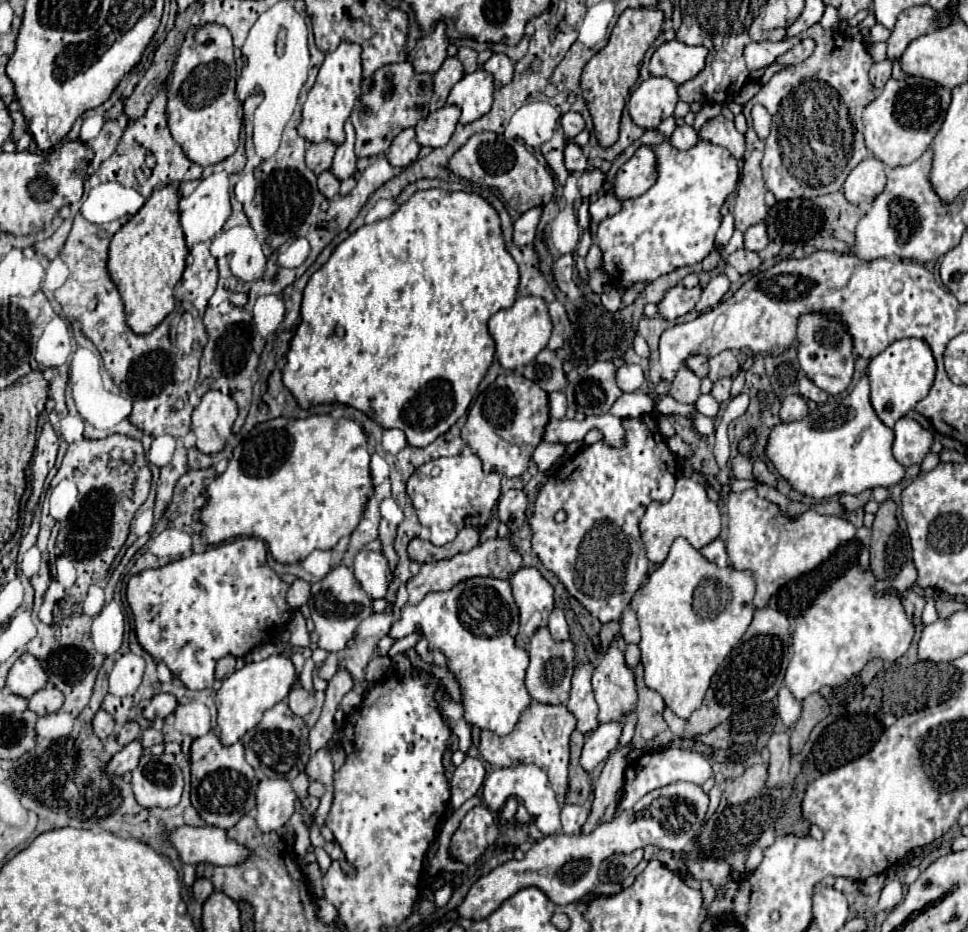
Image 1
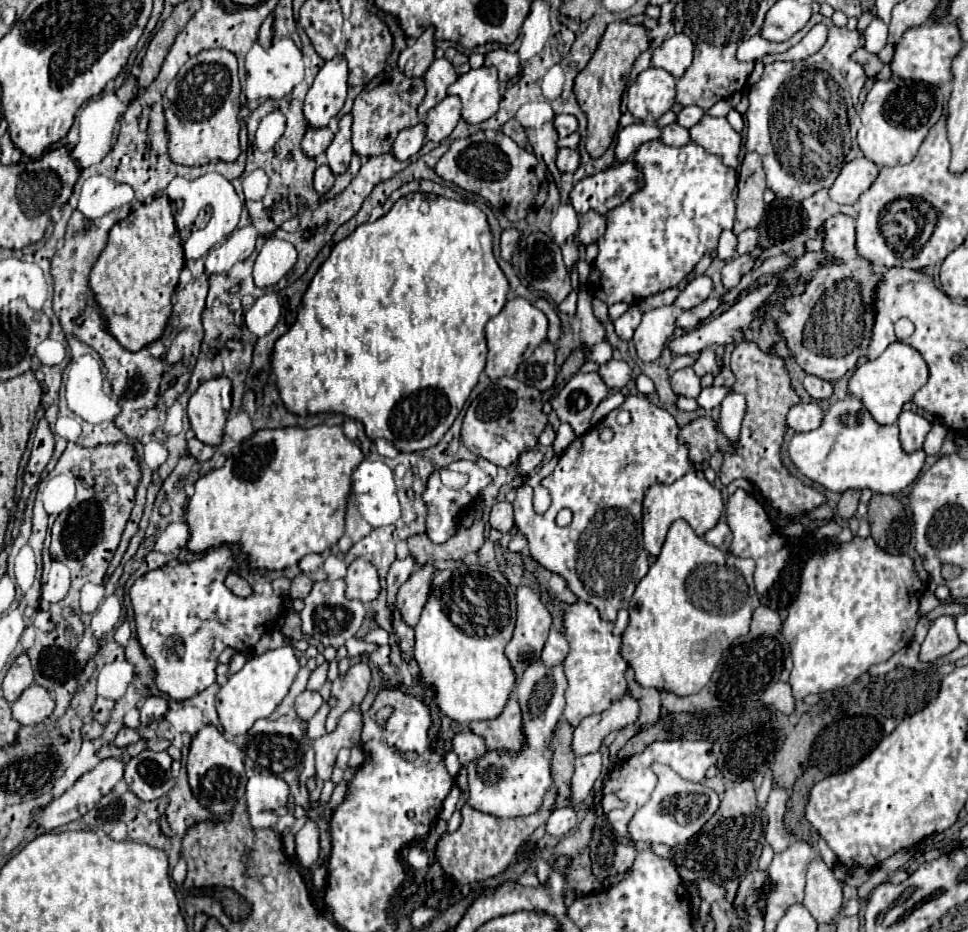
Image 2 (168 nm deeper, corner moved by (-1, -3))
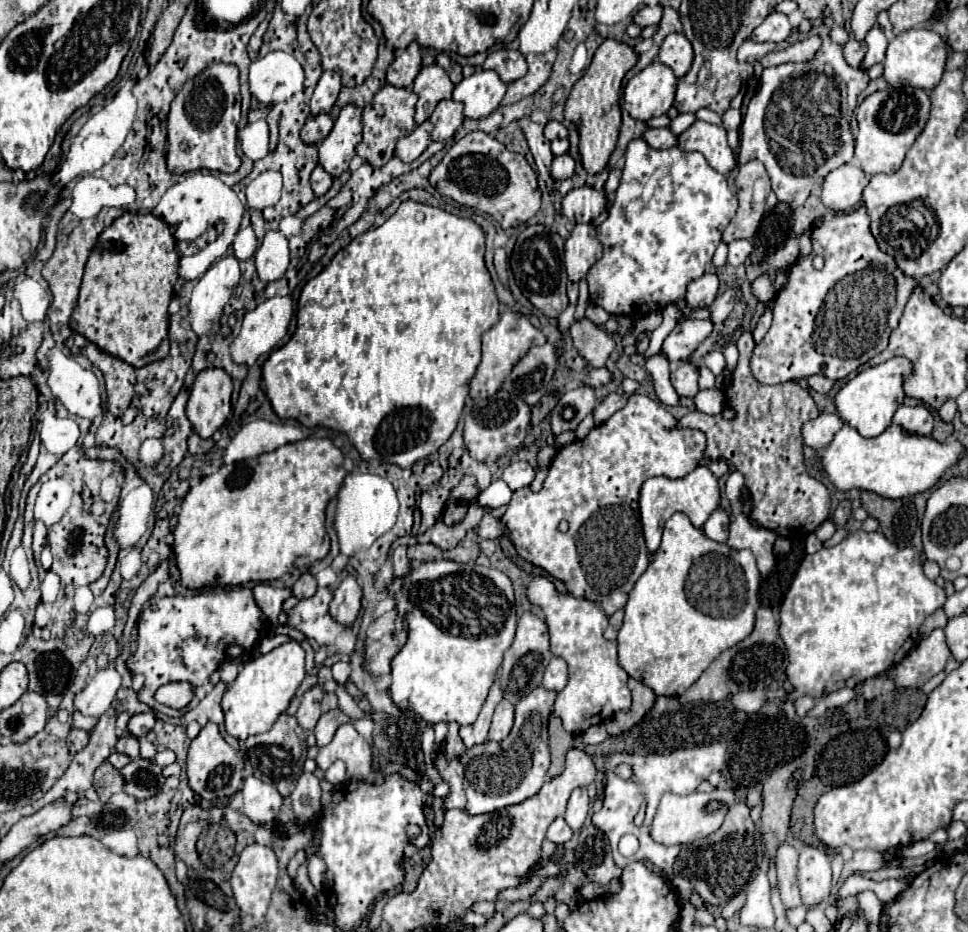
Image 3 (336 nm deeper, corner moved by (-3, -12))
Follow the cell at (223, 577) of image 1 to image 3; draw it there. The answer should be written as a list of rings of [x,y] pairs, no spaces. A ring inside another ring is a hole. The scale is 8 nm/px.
[[[233,587],[227,591],[201,591],[195,595],[159,597],[143,607],[137,621],[137,649],[127,661],[131,673],[143,673],[145,685],[139,691],[139,699],[159,713],[169,717],[181,717],[193,709],[209,691],[213,691],[211,675],[225,661],[229,645],[239,645],[243,651],[253,651],[267,635],[267,617],[253,601],[251,587]],[[171,681],[187,681],[195,693],[185,709],[171,709],[155,701],[155,691]]]

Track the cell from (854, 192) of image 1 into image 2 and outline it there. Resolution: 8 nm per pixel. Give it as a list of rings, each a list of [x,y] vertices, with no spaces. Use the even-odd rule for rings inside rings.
[[[857,156],[841,168],[839,176],[829,188],[829,196],[839,204],[853,204],[859,198],[859,194],[863,194],[863,190],[871,186],[877,174],[879,168],[871,160],[867,160],[865,156]]]

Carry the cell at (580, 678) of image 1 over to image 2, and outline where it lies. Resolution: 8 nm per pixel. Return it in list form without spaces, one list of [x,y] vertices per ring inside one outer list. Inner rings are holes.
[[[573,602],[561,610],[565,638],[569,640],[569,654],[563,662],[563,670],[567,676],[567,690],[565,690],[565,710],[563,716],[571,726],[577,726],[583,718],[591,714],[605,712],[615,700],[621,700],[627,694],[625,670],[627,662],[623,662],[619,654],[619,636],[613,636],[611,626],[599,616],[597,608],[587,602]]]

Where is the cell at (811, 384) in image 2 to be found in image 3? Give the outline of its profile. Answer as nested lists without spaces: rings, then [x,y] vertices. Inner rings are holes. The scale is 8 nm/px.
[[[813,375],[813,377],[809,377],[807,381],[809,381],[809,389],[813,389],[813,391],[817,391],[817,393],[821,393],[821,395],[829,393],[831,387],[833,387],[833,381],[827,379],[827,377],[823,377],[823,375]]]

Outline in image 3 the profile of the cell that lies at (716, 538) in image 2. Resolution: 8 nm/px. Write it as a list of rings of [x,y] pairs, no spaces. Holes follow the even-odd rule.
[[[717,509],[703,525],[703,531],[709,539],[725,543],[729,537],[729,515],[723,509]]]

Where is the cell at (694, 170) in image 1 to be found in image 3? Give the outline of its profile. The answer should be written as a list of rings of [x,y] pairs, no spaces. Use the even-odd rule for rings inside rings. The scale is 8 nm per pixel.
[[[643,139],[629,143],[621,185],[615,191],[609,217],[597,227],[603,245],[603,257],[589,269],[587,283],[591,301],[609,315],[625,315],[637,319],[685,297],[689,281],[699,279],[713,259],[723,229],[737,211],[737,197],[731,193],[727,179],[709,167],[701,153],[687,153],[679,147],[665,151],[651,149]]]

